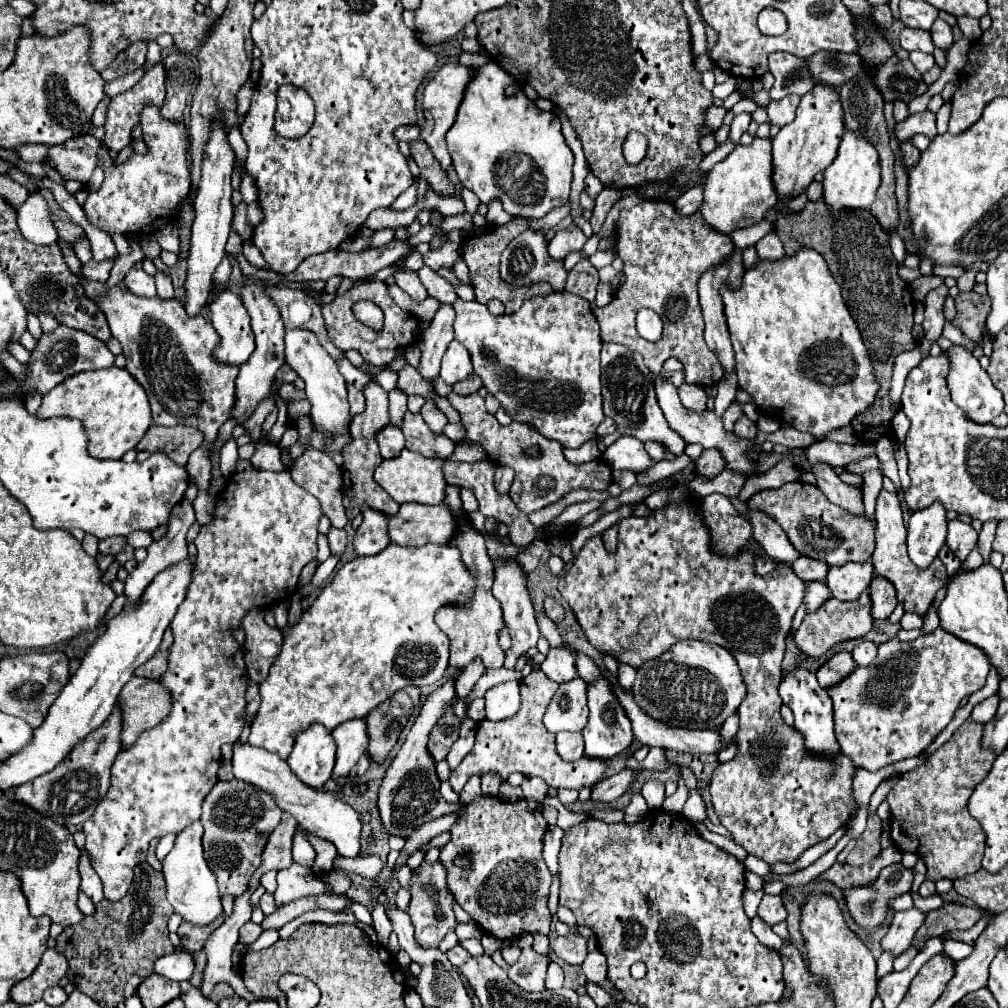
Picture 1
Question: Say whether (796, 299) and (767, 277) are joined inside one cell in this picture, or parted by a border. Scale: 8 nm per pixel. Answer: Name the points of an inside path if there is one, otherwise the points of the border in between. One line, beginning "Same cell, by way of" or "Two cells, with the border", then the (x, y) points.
Same cell, by way of (788, 289)

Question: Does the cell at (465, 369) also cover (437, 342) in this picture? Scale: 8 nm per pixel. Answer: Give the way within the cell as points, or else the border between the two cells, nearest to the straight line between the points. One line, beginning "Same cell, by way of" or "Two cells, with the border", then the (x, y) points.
Two cells, with the border (439, 376), (443, 356), (446, 354), (446, 349), (448, 348), (448, 345), (451, 343), (451, 340), (454, 340), (455, 338)

